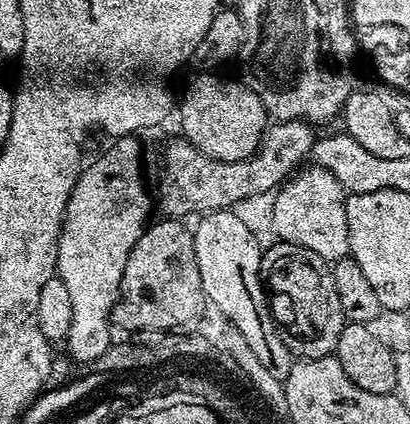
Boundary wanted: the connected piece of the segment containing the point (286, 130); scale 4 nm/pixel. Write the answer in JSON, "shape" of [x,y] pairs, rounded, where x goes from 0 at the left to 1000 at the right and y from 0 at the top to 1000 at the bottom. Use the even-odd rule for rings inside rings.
{"shape":[[[676,285],[654,292],[632,354],[607,377],[578,384],[539,384],[529,375],[510,375],[490,356],[480,356],[480,347],[471,347],[451,330],[417,333],[398,361],[398,410],[388,417],[388,465],[383,455],[385,500],[390,493],[398,500],[390,505],[400,514],[456,517],[463,502],[493,507],[520,502],[527,493],[563,493],[578,476],[607,469],[610,462],[678,448],[741,387],[737,380],[756,368],[771,330],[771,307],[746,285]]]}

